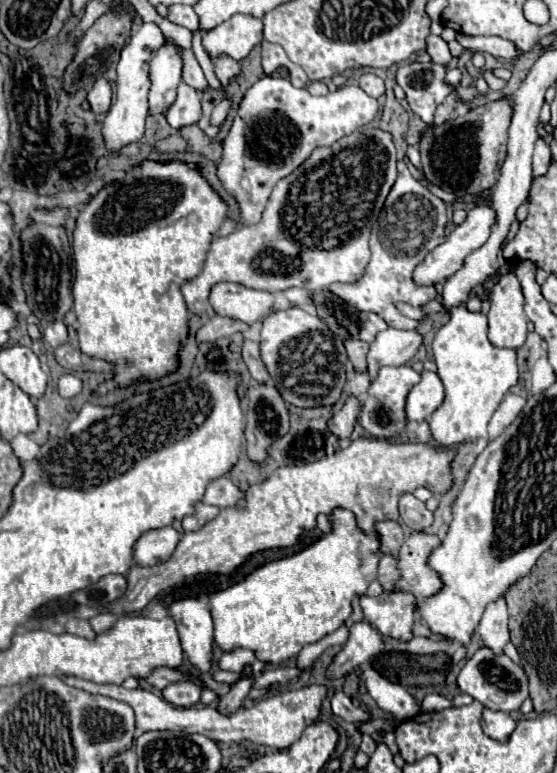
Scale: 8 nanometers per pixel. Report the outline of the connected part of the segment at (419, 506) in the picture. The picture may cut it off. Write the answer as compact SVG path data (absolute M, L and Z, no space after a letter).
M404 494L400 498L400 518L412 530L426 530L434 520L432 512L424 506L424 502L414 498L412 494Z

